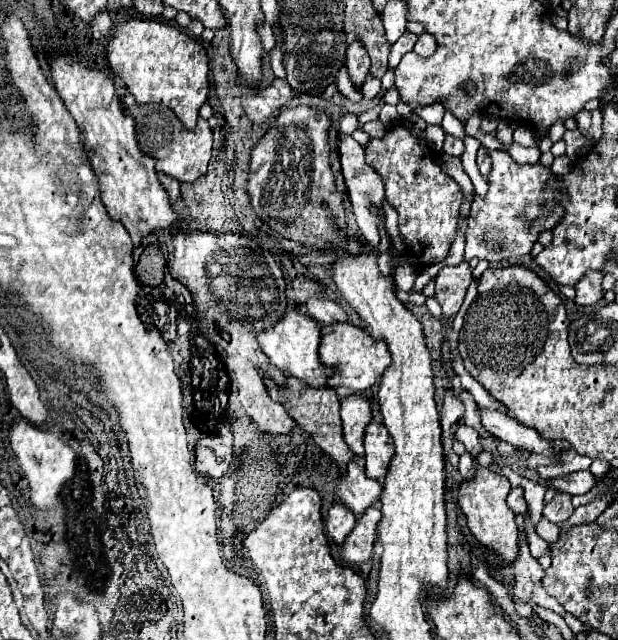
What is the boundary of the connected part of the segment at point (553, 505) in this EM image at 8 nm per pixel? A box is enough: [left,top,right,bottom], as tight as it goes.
[542,492,574,524]

